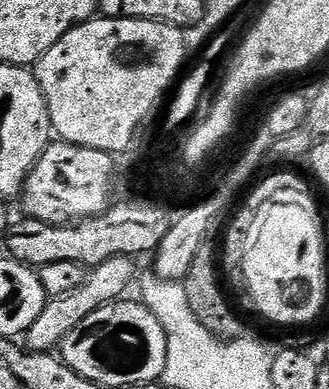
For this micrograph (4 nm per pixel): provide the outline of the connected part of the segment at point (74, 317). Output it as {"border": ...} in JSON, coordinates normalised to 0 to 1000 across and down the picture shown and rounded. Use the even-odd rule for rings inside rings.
{"border":[[[356,658],[334,663],[328,674],[298,681],[271,702],[267,717],[252,740],[210,751],[201,761],[167,761],[143,779],[137,797],[109,817],[109,828],[76,856],[73,874],[94,905],[161,907],[185,887],[267,807],[304,797],[322,781],[340,781],[350,771],[386,758],[383,738],[407,720],[410,671],[392,658]],[[82,874],[82,877],[79,877]]]}

